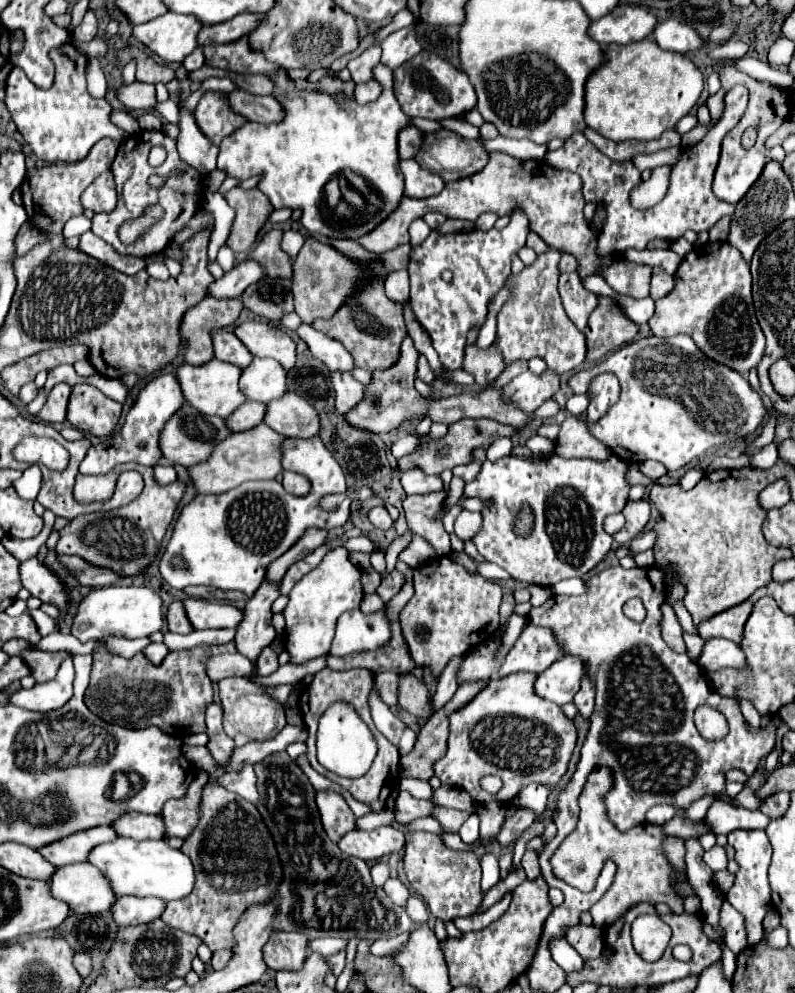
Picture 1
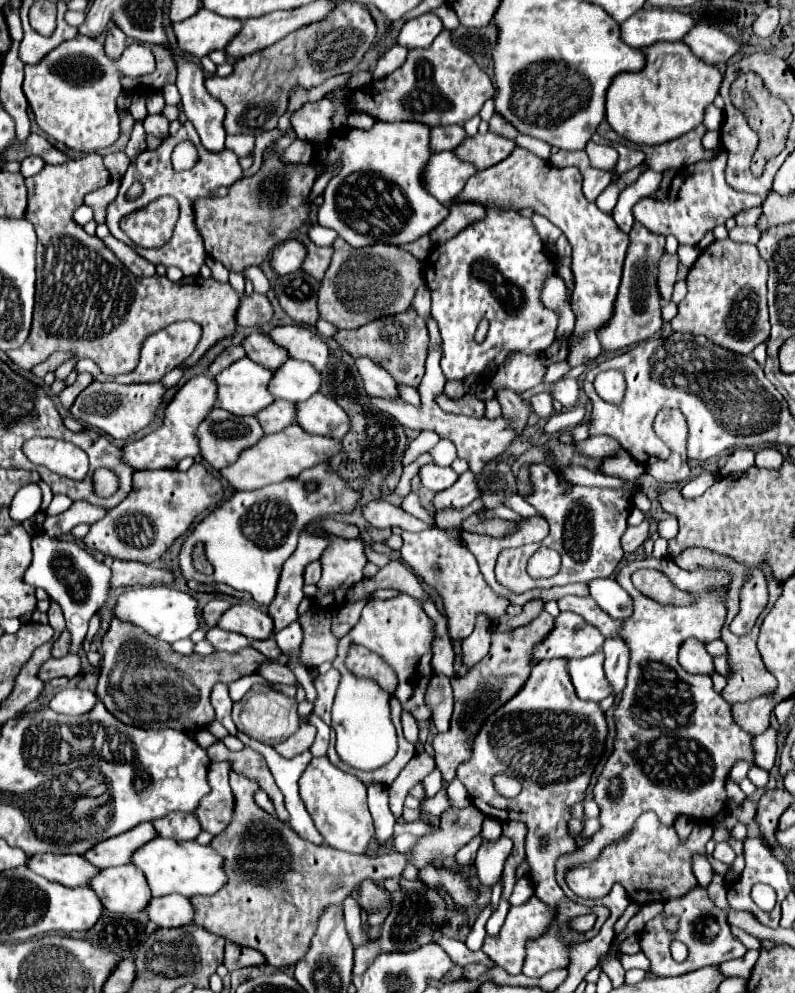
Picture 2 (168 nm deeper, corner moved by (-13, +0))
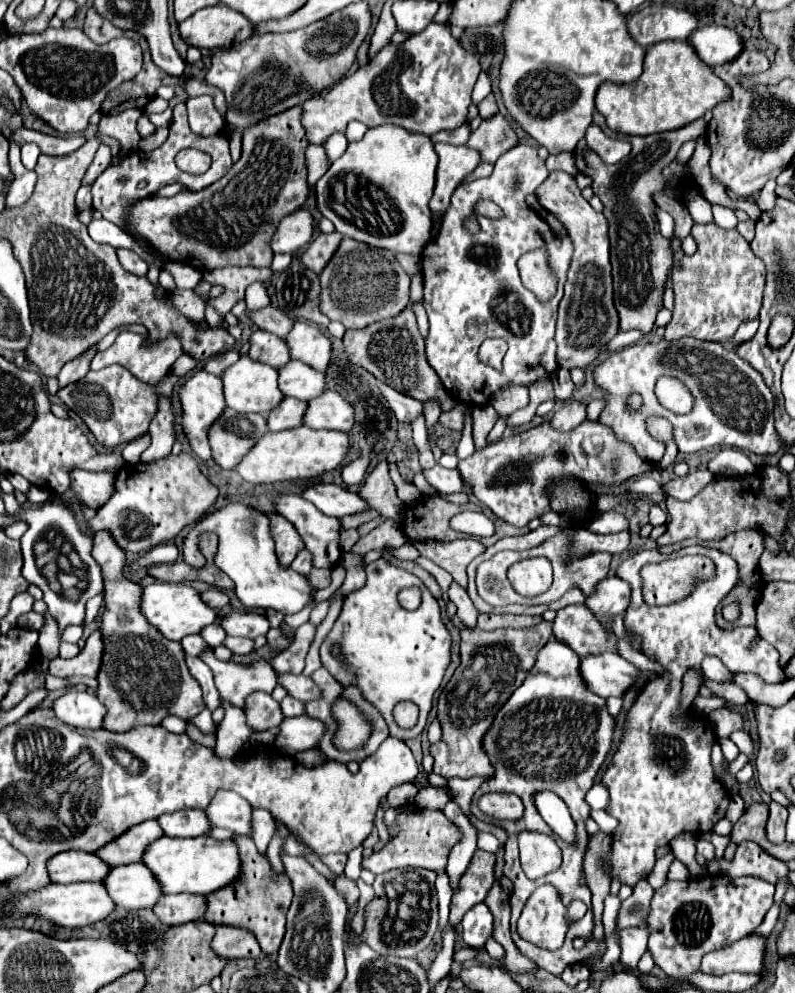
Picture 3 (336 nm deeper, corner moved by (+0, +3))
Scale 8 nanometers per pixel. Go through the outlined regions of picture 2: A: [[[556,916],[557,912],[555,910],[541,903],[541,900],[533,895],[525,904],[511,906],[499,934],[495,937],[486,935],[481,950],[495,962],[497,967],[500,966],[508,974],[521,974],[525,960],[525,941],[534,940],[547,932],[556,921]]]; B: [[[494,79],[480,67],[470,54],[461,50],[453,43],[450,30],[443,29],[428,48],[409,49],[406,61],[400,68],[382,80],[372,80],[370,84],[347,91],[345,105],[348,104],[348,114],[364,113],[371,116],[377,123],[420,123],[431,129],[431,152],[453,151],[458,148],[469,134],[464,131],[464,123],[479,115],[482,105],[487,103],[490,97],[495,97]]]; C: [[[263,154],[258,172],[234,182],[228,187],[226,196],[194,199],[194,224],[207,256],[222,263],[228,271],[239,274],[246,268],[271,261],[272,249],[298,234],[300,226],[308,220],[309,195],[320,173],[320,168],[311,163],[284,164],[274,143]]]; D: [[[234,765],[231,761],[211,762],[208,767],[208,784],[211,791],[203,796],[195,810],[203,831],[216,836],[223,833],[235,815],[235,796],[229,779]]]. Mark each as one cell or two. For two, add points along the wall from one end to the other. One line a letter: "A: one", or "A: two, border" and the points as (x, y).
A: one
B: two, border (463, 127), (457, 124), (447, 124), (445, 126), (435, 126), (431, 129)
C: one
D: one

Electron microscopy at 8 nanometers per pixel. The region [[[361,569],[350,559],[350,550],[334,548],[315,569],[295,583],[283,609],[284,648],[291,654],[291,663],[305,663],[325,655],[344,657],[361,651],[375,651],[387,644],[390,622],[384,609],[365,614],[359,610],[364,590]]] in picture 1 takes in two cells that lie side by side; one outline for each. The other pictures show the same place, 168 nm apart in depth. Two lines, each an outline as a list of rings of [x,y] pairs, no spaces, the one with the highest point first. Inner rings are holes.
[[[339,547],[327,552],[315,569],[295,583],[288,594],[288,604],[282,612],[285,620],[282,639],[284,648],[291,654],[291,663],[305,663],[313,658],[329,655],[339,616],[359,609],[363,600],[361,576],[361,569],[350,559],[350,550]]]
[[[384,609],[373,614],[350,610],[337,620],[329,655],[344,657],[361,651],[375,651],[387,644],[389,637],[390,622]]]

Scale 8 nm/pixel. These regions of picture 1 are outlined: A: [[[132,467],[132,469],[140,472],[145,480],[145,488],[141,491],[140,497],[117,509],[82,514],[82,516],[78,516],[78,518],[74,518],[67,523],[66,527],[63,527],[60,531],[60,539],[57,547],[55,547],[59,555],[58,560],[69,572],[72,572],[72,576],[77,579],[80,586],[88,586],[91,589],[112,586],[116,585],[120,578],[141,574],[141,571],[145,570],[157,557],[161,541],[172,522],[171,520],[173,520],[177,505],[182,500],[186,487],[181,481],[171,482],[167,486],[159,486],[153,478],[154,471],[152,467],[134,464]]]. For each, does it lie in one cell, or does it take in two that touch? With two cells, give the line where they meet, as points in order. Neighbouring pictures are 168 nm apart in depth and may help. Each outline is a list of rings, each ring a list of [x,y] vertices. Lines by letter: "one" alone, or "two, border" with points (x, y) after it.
A: two, border (59, 555), (79, 555), (86, 562), (111, 569), (120, 577)

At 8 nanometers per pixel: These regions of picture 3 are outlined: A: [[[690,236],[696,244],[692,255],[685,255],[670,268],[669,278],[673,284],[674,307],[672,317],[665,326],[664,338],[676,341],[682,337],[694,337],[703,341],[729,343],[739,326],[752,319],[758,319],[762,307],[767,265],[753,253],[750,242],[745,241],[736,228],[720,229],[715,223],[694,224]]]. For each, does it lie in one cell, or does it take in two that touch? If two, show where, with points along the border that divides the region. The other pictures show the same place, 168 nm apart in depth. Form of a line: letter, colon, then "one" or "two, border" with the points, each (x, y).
A: one

